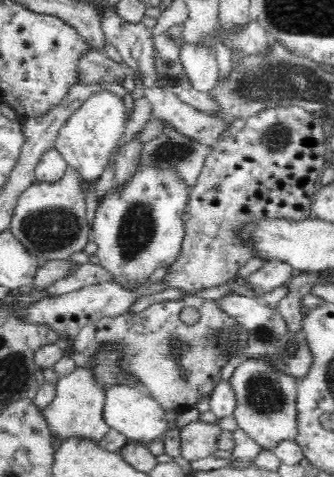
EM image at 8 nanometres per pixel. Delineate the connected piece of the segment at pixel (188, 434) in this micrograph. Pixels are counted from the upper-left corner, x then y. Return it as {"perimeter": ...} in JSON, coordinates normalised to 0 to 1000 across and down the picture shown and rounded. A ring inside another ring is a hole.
{"perimeter":[[[593,878],[554,891],[539,904],[545,956],[563,966],[623,958],[650,941],[665,906],[653,881],[629,887]]]}

